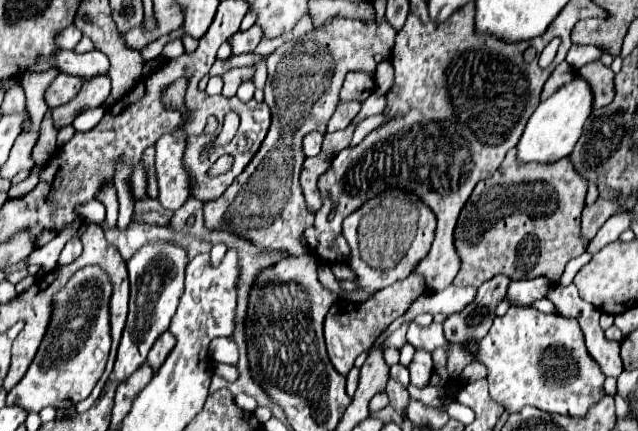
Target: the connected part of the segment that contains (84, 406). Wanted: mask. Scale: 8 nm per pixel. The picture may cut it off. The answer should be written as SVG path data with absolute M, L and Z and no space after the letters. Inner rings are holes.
M103 375L101 379L99 379L99 383L97 383L97 389L93 389L93 393L87 397L87 399L83 399L79 405L75 405L75 411L77 413L83 413L83 411L87 411L95 401L97 401L97 397L101 395L101 391L103 391L103 385L105 385L105 381L107 381L107 377L109 375Z

